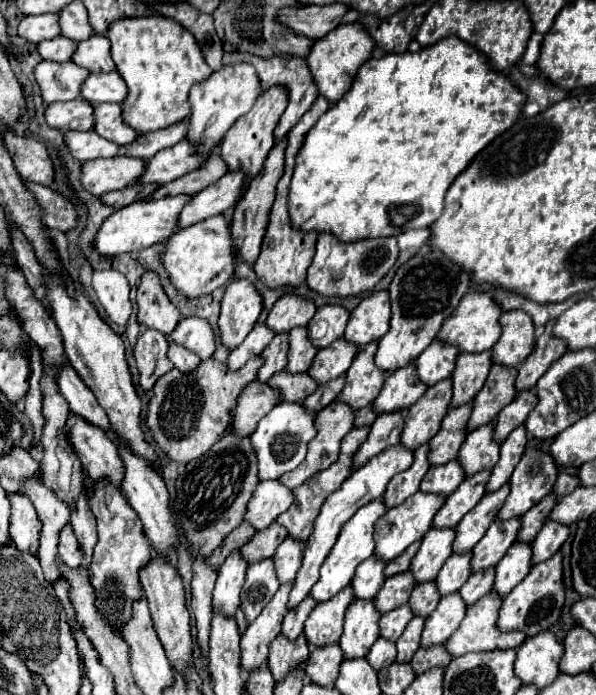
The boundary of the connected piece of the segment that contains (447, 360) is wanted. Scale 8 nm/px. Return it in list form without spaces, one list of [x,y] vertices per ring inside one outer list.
[[[431,343],[423,351],[423,355],[419,355],[419,359],[415,361],[419,379],[427,385],[435,385],[437,381],[449,377],[455,367],[457,355],[459,351],[455,351],[455,347],[443,347],[443,343]]]

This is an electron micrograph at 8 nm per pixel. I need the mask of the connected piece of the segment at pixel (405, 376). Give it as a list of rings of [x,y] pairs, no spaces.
[[[411,363],[411,367],[403,367],[403,371],[395,371],[395,375],[385,379],[385,385],[373,405],[377,413],[409,409],[425,391],[427,387],[415,379],[415,365]]]

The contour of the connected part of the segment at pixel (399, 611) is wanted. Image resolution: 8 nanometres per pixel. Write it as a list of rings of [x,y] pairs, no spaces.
[[[405,603],[393,611],[387,611],[379,623],[381,625],[381,637],[397,641],[401,637],[403,629],[407,627],[407,623],[411,621],[411,617],[413,617],[413,611],[411,611],[409,603]]]

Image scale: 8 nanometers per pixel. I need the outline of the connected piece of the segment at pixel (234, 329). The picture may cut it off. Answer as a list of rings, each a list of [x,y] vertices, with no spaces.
[[[249,279],[229,283],[221,301],[221,315],[219,315],[221,341],[229,349],[235,349],[253,329],[257,317],[261,315],[261,309],[263,299]]]

